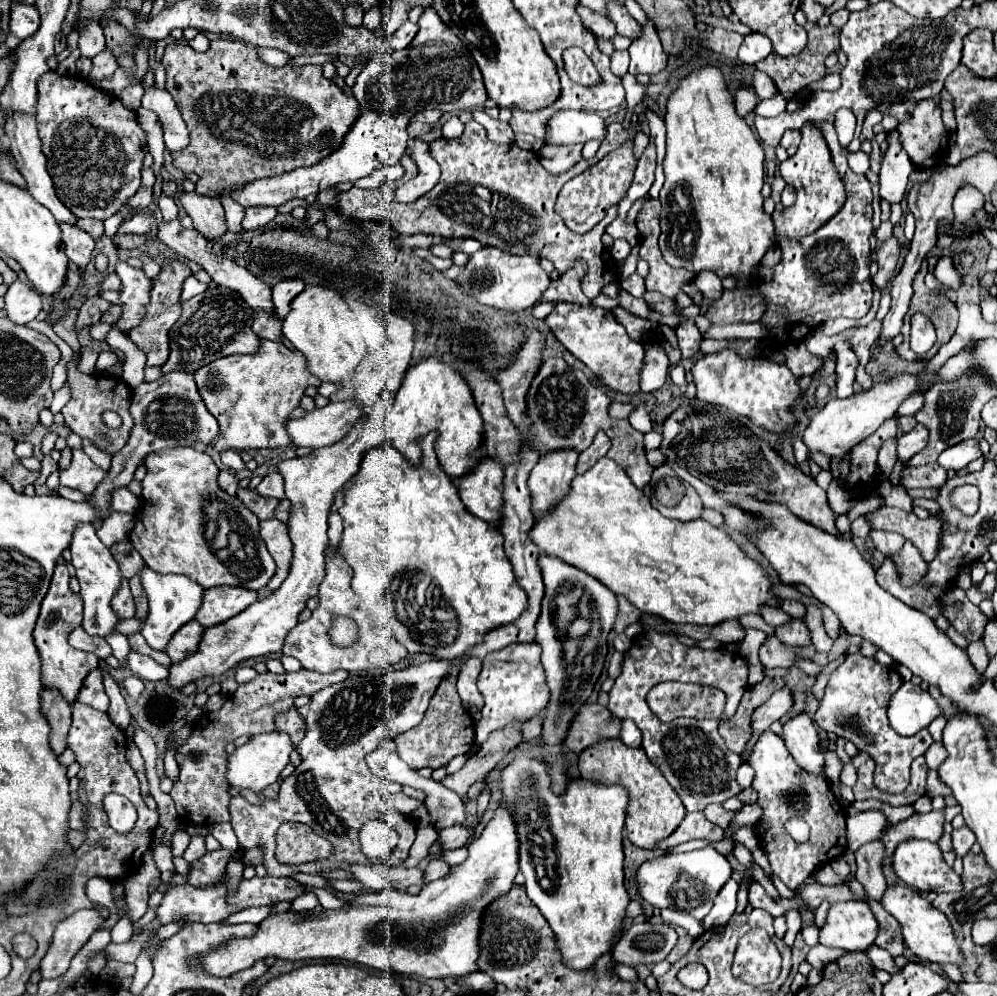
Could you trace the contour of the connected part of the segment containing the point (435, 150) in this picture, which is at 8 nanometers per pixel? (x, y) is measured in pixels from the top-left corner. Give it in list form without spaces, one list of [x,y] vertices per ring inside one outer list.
[[[471,120],[465,124],[465,132],[459,138],[437,138],[429,144],[431,156],[441,166],[441,178],[433,190],[429,190],[415,202],[395,202],[395,188],[389,186],[381,186],[375,190],[351,188],[349,192],[339,194],[335,208],[347,220],[389,222],[395,228],[395,232],[399,232],[399,236],[431,234],[453,238],[455,234],[455,238],[475,238],[483,246],[497,246],[499,250],[511,254],[533,254],[537,258],[547,258],[555,264],[555,270],[559,274],[571,270],[577,260],[583,260],[587,264],[587,272],[581,280],[581,290],[587,298],[597,298],[605,284],[617,280],[615,260],[611,258],[609,250],[601,244],[601,234],[605,232],[605,226],[611,224],[617,218],[617,214],[613,210],[591,232],[575,234],[569,228],[565,228],[563,220],[555,214],[553,206],[561,186],[569,178],[581,174],[585,168],[599,162],[607,152],[623,144],[627,138],[633,138],[633,132],[625,132],[623,124],[609,124],[607,136],[593,158],[583,158],[569,172],[553,176],[539,164],[535,152],[523,150],[515,142],[493,142],[489,140],[487,130],[481,124]]]

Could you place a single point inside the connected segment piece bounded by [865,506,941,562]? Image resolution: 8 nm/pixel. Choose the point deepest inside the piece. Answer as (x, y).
(924, 534)

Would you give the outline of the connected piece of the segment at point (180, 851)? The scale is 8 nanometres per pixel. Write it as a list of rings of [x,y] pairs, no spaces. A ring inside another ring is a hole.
[[[177,830],[175,832],[175,836],[173,836],[173,856],[175,858],[181,858],[183,854],[185,854],[185,850],[187,850],[187,846],[189,846],[189,840],[191,840],[191,836],[187,834],[187,832],[183,832],[183,830]]]

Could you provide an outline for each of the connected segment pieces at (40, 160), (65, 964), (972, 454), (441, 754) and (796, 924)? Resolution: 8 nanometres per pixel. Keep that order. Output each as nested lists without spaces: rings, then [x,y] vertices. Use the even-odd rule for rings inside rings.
[[[3,116],[3,128],[5,128],[5,134],[9,136],[9,150],[11,150],[13,158],[15,158],[15,166],[21,172],[21,176],[27,180],[27,190],[33,194],[33,198],[39,200],[43,206],[47,206],[57,222],[75,224],[77,218],[55,196],[51,176],[47,174],[47,168],[45,168],[45,156],[43,156],[43,150],[41,150],[41,140],[37,136],[35,116]]]
[[[95,908],[79,910],[63,920],[53,934],[49,952],[41,960],[41,978],[61,976],[69,968],[71,958],[85,946],[91,934],[103,926],[103,922],[105,918]]]
[[[963,440],[951,448],[947,448],[947,452],[941,452],[939,456],[939,466],[943,466],[945,470],[963,470],[969,466],[969,462],[977,460],[981,456],[979,444],[977,440]]]
[[[437,704],[429,706],[425,712],[425,718],[419,726],[399,734],[395,738],[399,758],[405,760],[413,770],[419,770],[423,766],[429,768],[441,768],[445,766],[451,758],[459,754],[469,754],[475,744],[475,732],[473,732],[473,718],[471,714],[463,708],[463,704],[451,704],[445,708],[439,708]]]
[[[793,908],[793,910],[789,910],[789,912],[785,914],[785,918],[787,918],[787,932],[785,932],[783,940],[787,942],[787,946],[793,946],[795,936],[797,936],[797,932],[801,930],[801,914]]]

